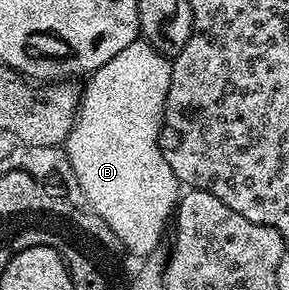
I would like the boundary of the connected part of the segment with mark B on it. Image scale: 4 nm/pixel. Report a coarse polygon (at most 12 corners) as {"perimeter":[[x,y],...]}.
{"perimeter":[[136,40],[86,79],[65,149],[143,260],[181,197],[159,147],[171,62]]}

